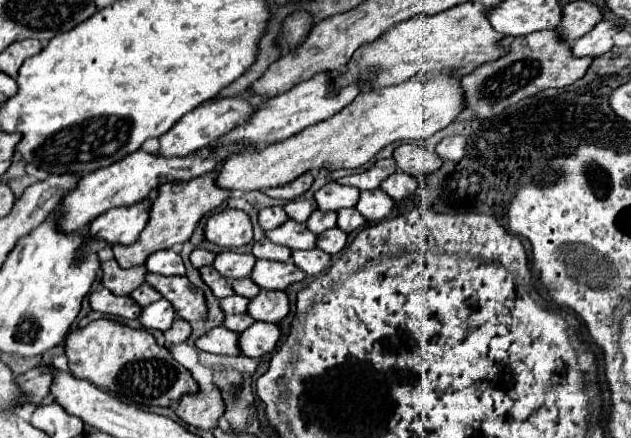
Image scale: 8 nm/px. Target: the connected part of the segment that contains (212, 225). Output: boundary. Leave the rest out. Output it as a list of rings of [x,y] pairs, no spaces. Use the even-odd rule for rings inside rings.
[[[240,209],[214,213],[206,223],[206,239],[226,249],[244,247],[252,241],[252,221]]]

